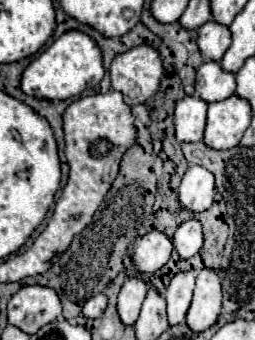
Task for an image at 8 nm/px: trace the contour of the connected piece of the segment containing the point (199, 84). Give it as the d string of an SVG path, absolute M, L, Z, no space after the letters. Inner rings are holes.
M208 60L196 72L196 96L206 102L218 102L236 92L236 74L222 70L220 62Z

